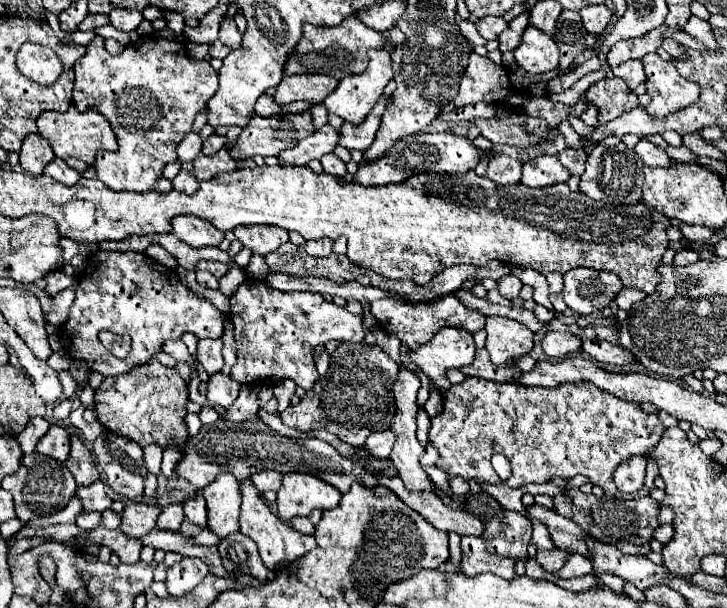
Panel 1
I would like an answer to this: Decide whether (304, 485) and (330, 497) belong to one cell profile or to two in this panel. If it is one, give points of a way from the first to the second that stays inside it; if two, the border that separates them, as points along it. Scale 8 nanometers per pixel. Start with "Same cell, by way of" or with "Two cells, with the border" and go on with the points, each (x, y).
Same cell, by way of (315, 496)

